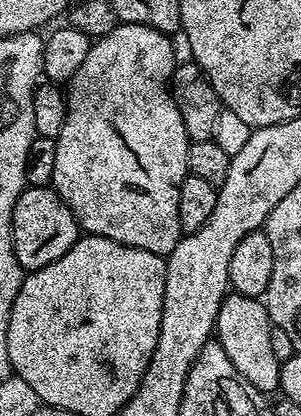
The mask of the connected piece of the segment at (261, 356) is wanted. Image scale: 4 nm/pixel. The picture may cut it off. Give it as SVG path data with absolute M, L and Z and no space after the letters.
M231 291L221 303L213 330L221 347L225 347L225 355L229 355L233 367L237 367L243 378L257 387L260 395L274 394L279 388L279 360L277 355L273 355L271 326L271 316L260 298Z

